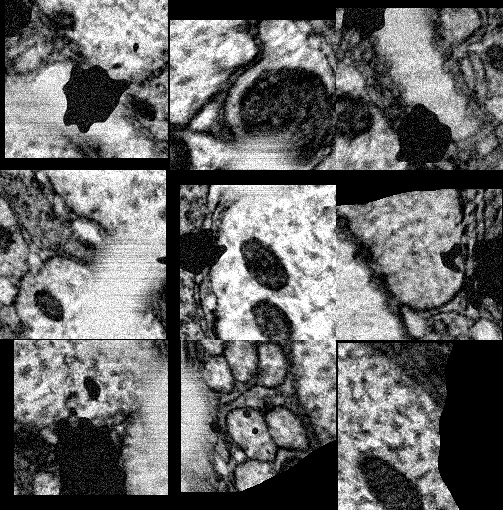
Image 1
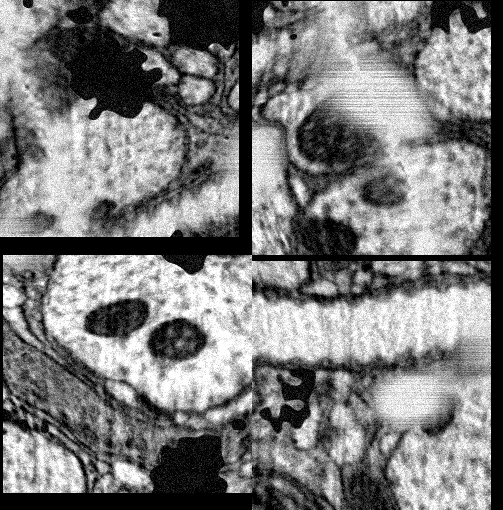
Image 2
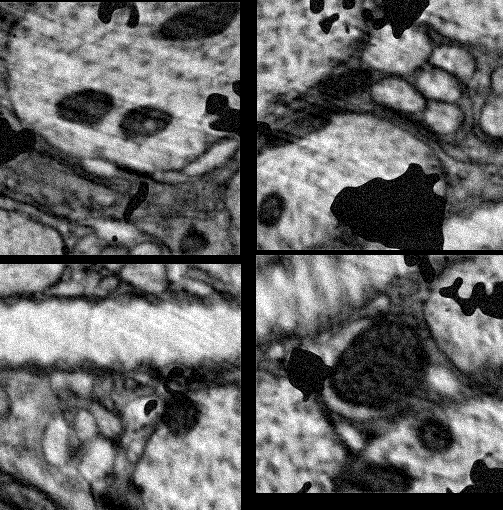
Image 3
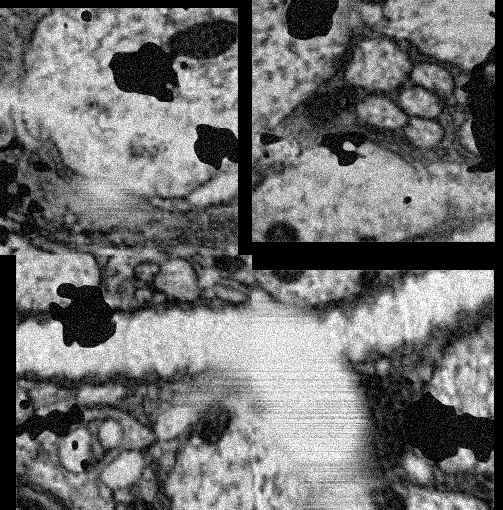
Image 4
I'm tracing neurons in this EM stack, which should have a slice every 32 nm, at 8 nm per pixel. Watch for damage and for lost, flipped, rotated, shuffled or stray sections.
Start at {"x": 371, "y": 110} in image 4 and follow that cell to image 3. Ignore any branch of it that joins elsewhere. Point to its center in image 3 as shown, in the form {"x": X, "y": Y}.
{"x": 395, "y": 92}

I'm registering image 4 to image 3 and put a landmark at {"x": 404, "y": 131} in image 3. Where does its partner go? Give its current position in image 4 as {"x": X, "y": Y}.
{"x": 388, "y": 149}

